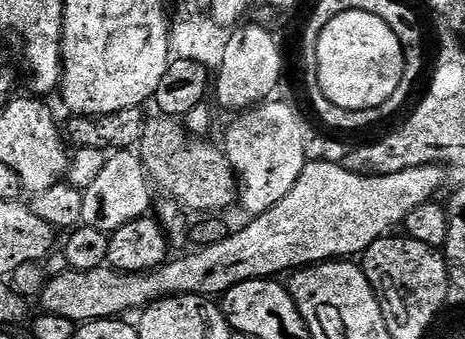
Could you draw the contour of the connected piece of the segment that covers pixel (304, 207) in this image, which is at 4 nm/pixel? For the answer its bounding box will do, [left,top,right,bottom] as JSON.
[39,161,443,323]

